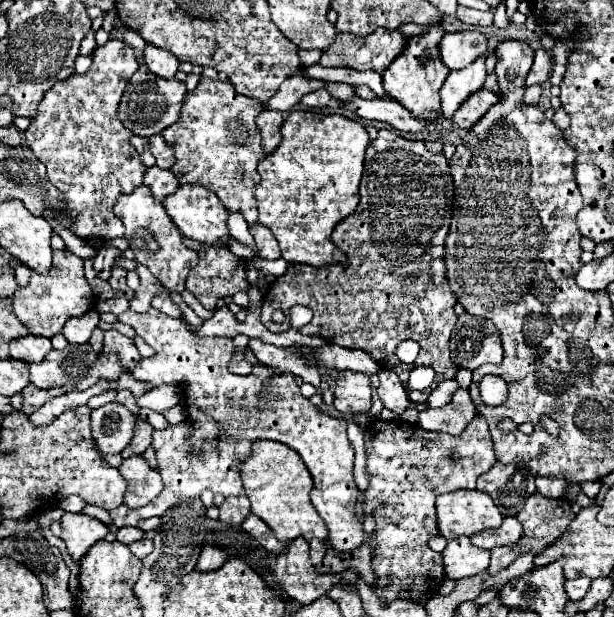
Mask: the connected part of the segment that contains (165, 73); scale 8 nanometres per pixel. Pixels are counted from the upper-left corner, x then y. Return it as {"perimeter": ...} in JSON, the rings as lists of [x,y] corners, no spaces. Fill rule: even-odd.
{"perimeter":[[[148,45],[144,49],[144,61],[152,73],[156,73],[158,77],[164,77],[164,79],[172,79],[180,65],[176,55],[172,55],[170,51],[164,51],[164,49],[156,49],[152,45]]]}

